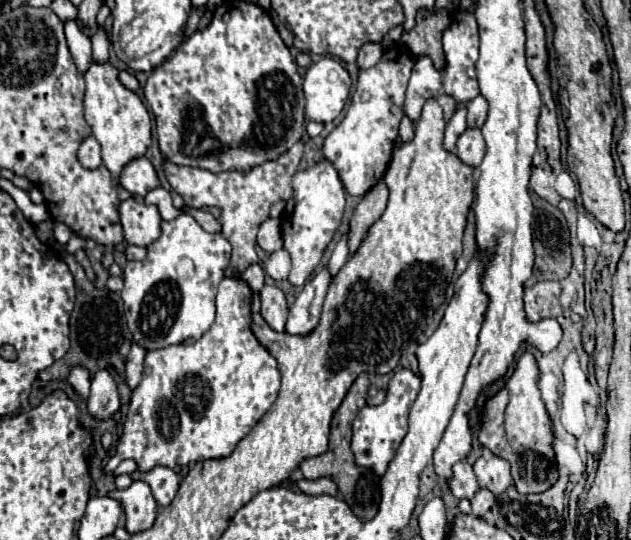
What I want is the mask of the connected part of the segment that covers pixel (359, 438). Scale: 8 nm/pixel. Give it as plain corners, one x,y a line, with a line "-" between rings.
398,370
394,372
386,400
380,406
366,406
360,410
354,422
354,434
352,434
352,452
356,456
356,464
372,468
378,476
386,474
388,464
394,460
392,452
398,450
404,436
408,434
408,410
416,400
416,394
420,390
420,376
416,376
410,370

